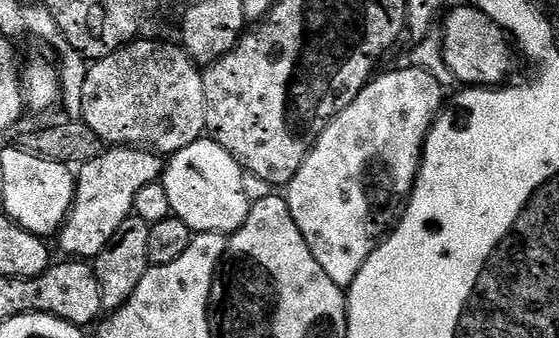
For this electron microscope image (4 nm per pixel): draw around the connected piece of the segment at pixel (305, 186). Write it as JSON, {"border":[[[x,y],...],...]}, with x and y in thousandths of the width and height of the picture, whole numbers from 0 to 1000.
{"border":[[[735,201],[701,204],[696,216],[682,213],[667,225],[651,266],[617,322],[608,325],[576,388],[576,399],[512,550],[519,636],[533,683],[547,707],[562,766],[599,843],[628,843],[658,757],[707,669],[719,609],[744,544],[744,509],[751,503],[758,417],[773,361],[789,331],[787,296],[792,293],[796,266],[760,204]]]}

